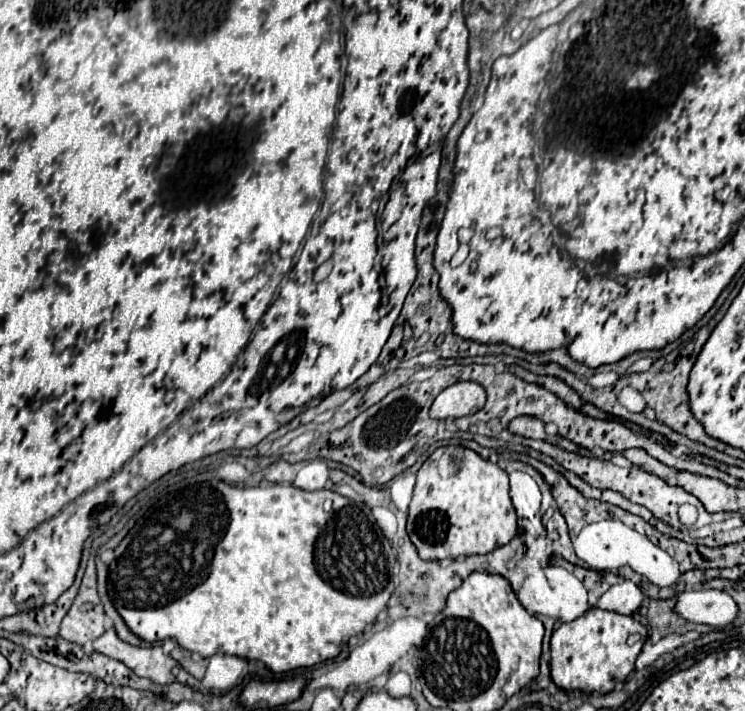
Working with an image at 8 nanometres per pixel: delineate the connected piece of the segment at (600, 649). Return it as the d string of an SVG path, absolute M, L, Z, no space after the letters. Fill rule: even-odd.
M591 607L585 615L577 617L571 623L561 623L559 629L553 631L551 637L551 677L557 687L565 691L583 691L583 693L609 693L613 687L627 679L627 675L635 669L635 659L641 653L641 647L647 639L647 629L635 619L625 617L613 611L603 611L599 607ZM639 633L641 639L635 645L627 645L629 635Z

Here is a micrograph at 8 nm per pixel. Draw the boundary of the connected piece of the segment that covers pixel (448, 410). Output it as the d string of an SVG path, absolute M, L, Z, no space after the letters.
M459 381L437 395L431 405L431 419L457 419L479 411L485 405L485 389L479 383Z

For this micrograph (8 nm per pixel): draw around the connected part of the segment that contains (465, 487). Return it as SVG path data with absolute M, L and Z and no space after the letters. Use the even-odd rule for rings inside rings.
M439 447L417 471L407 535L425 561L481 555L507 545L517 535L507 473L467 447Z

